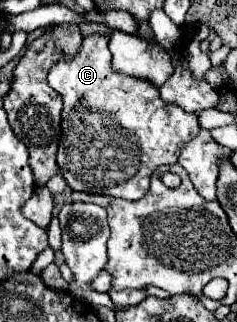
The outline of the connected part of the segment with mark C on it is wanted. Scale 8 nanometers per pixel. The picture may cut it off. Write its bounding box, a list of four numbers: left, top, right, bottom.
[46,35,200,201]

